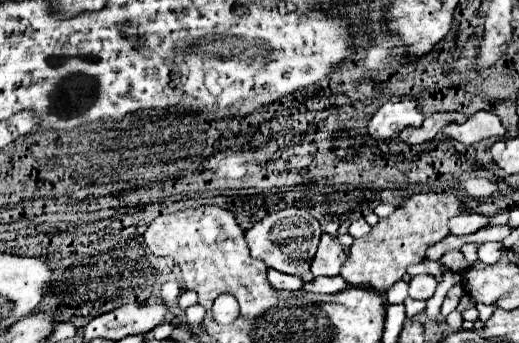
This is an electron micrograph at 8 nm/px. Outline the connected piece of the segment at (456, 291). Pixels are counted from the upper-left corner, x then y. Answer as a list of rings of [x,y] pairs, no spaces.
[[[461,284],[454,285],[449,290],[442,304],[444,317],[447,317],[448,314],[455,310],[463,293],[465,293],[465,290]]]

